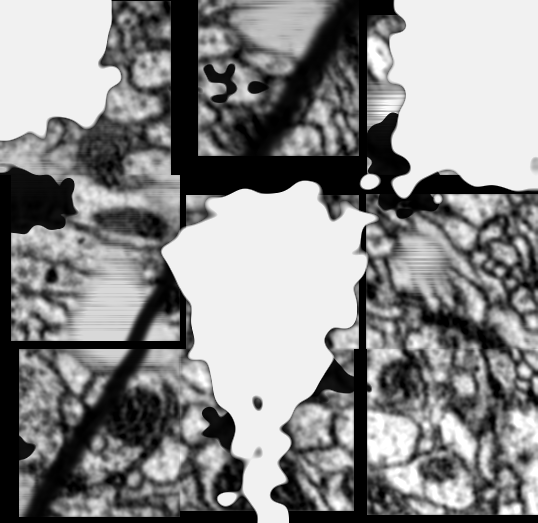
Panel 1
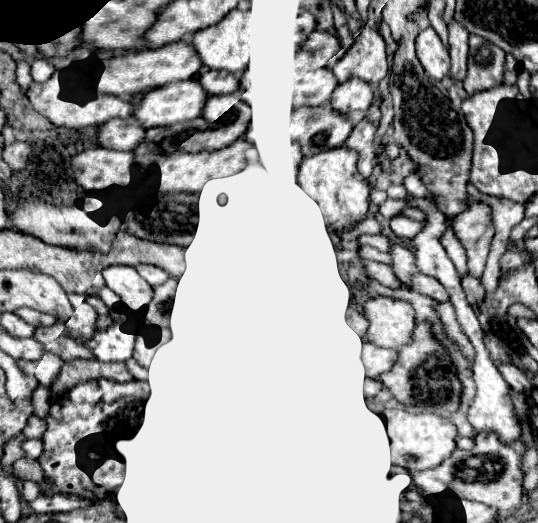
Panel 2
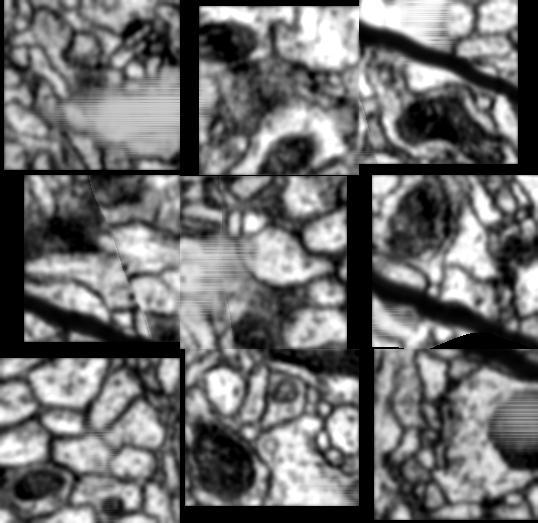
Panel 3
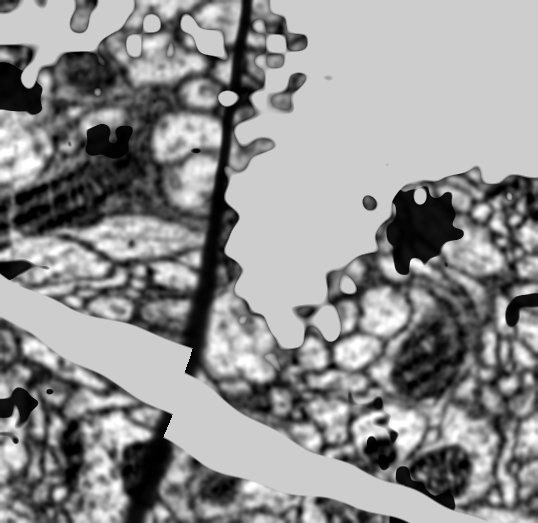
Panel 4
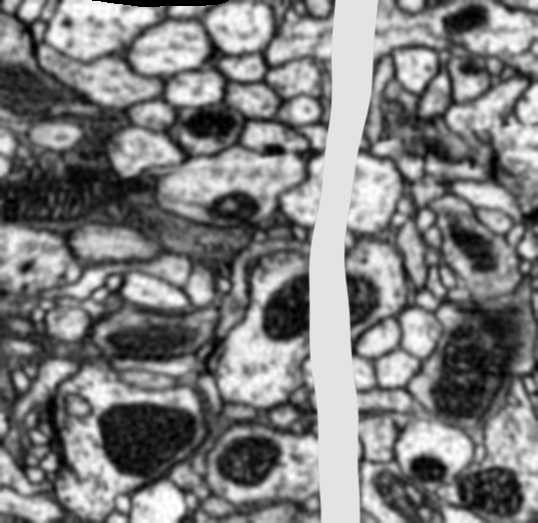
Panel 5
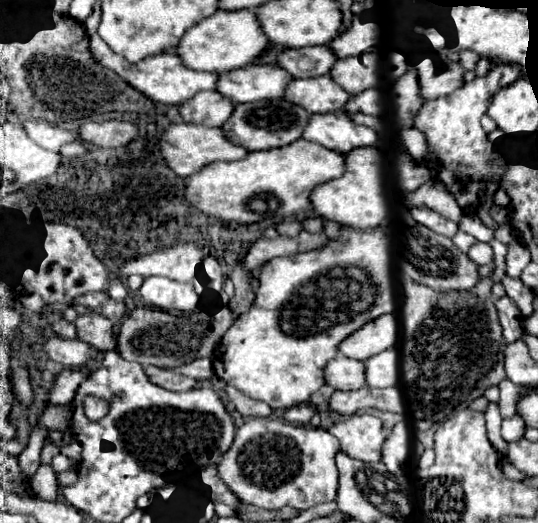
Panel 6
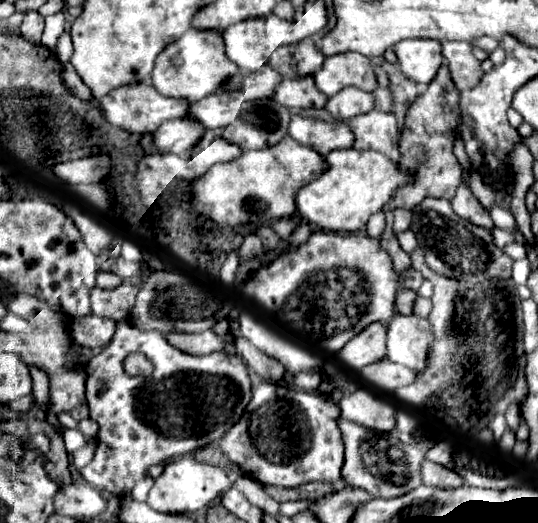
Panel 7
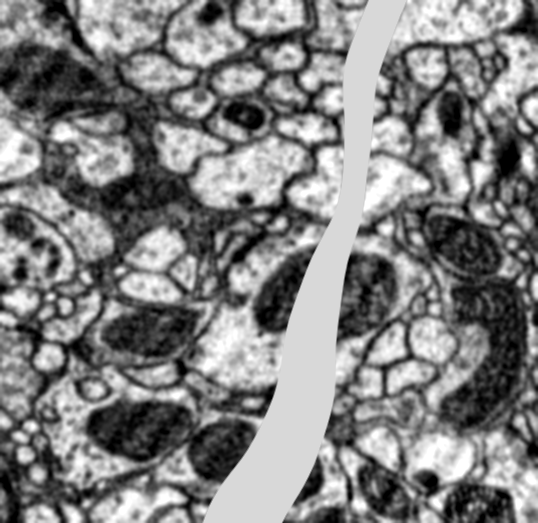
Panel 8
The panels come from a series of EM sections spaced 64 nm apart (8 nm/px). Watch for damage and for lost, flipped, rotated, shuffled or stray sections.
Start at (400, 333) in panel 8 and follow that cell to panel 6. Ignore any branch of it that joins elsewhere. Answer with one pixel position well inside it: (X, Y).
(378, 336)

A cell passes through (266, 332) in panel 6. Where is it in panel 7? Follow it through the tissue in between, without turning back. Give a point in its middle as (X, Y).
(299, 314)

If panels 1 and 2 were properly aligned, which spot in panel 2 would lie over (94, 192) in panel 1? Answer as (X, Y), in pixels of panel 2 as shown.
(27, 204)

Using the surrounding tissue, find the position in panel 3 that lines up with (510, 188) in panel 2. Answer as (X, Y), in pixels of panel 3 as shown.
(108, 18)

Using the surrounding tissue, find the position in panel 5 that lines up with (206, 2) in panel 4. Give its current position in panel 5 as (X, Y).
(151, 30)

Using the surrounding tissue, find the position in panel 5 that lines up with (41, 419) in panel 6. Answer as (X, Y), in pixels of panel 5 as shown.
(26, 418)

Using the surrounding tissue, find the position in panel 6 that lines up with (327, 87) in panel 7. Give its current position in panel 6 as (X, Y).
(351, 86)

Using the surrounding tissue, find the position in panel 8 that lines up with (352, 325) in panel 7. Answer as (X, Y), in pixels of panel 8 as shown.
(371, 322)

